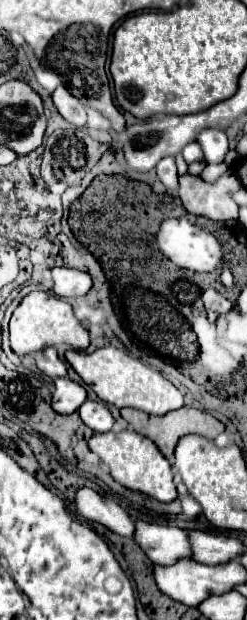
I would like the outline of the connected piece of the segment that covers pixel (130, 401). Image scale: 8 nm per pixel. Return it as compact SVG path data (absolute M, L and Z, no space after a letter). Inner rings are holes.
M105 346L105 348L99 348L90 354L70 349L65 352L65 358L71 364L71 368L83 378L83 382L87 386L91 386L93 392L103 402L109 402L117 408L129 406L129 408L143 410L147 414L163 416L163 414L183 406L183 394L163 374L151 370L141 360L125 354L123 350L117 350L115 346ZM95 360L99 362L99 366L95 366Z

